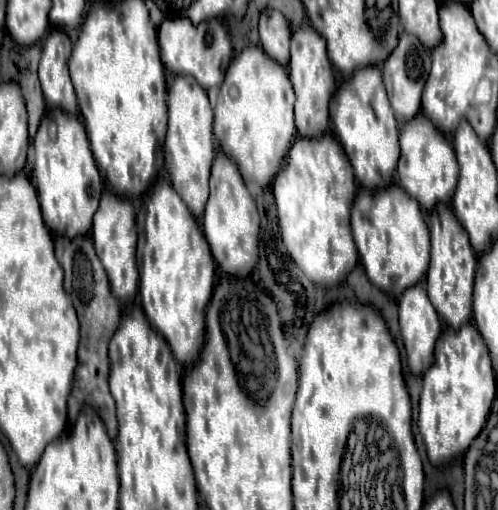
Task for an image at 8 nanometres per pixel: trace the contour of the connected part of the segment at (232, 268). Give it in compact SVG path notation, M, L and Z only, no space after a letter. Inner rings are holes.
M218 153L212 165L210 197L206 201L206 211L202 217L202 231L206 241L210 243L210 253L214 255L214 261L218 263L218 269L224 275L238 279L238 275L250 275L256 269L258 229L260 229L260 221L258 221L256 203L248 193L236 163L224 153Z

